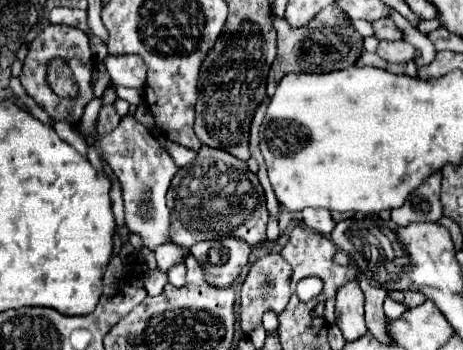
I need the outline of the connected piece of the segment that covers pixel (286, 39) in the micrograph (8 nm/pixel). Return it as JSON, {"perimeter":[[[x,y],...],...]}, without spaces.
{"perimeter":[[[336,3],[324,7],[306,27],[290,27],[284,17],[272,15],[274,29],[278,31],[278,57],[272,63],[268,73],[268,97],[272,97],[282,75],[290,71],[308,71],[308,73],[330,73],[348,69],[356,63],[364,49],[364,37],[352,27],[348,15],[336,7]]]}

